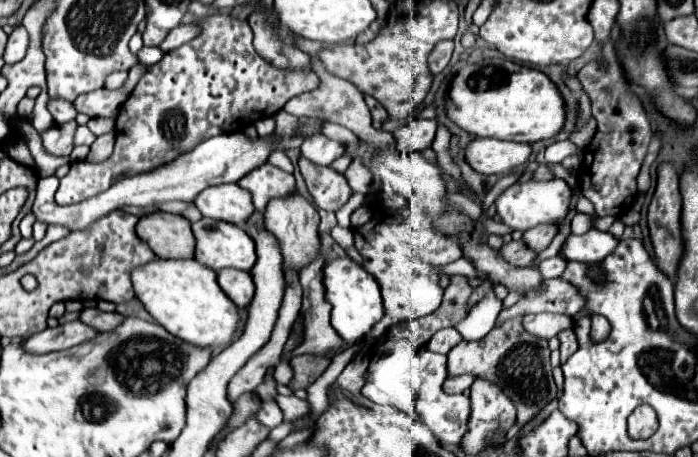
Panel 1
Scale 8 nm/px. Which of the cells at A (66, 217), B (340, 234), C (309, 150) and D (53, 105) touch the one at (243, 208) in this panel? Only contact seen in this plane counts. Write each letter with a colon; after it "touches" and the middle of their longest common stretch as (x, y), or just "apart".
A: touches (212, 185)
B: apart
C: apart
D: apart

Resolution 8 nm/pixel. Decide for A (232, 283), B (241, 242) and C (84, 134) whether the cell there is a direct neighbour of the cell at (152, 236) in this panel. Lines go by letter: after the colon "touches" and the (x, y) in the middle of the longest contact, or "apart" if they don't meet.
A: apart
B: touches (194, 239)
C: apart

